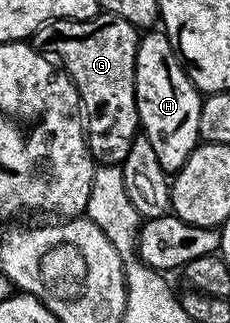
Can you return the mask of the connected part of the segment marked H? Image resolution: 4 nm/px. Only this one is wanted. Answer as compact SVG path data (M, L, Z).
M150 29L139 38L136 53L136 109L141 134L156 152L156 161L167 173L181 169L200 142L200 105L203 96L182 68L165 30Z

